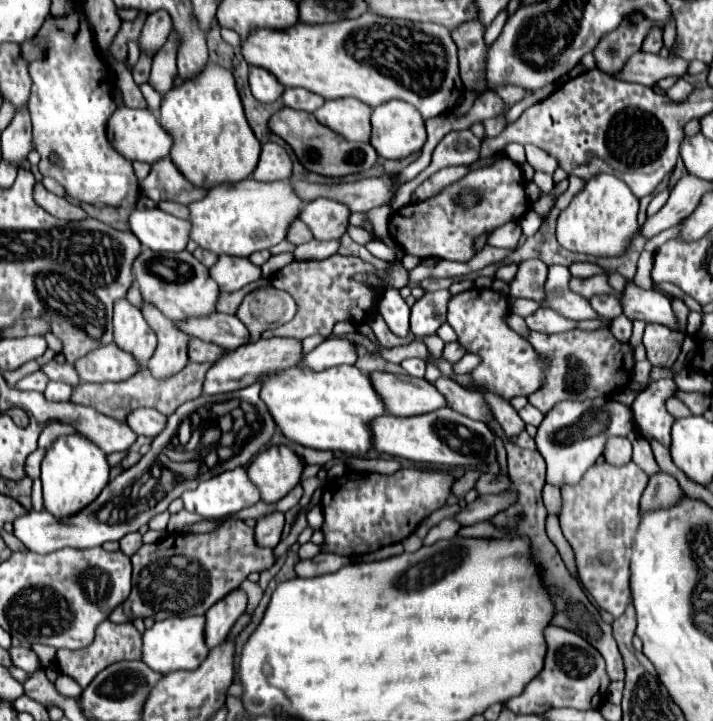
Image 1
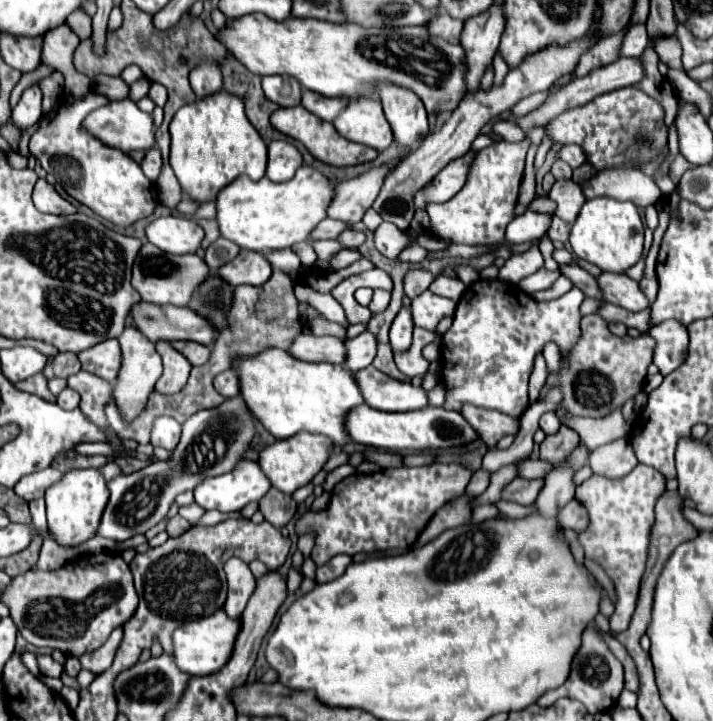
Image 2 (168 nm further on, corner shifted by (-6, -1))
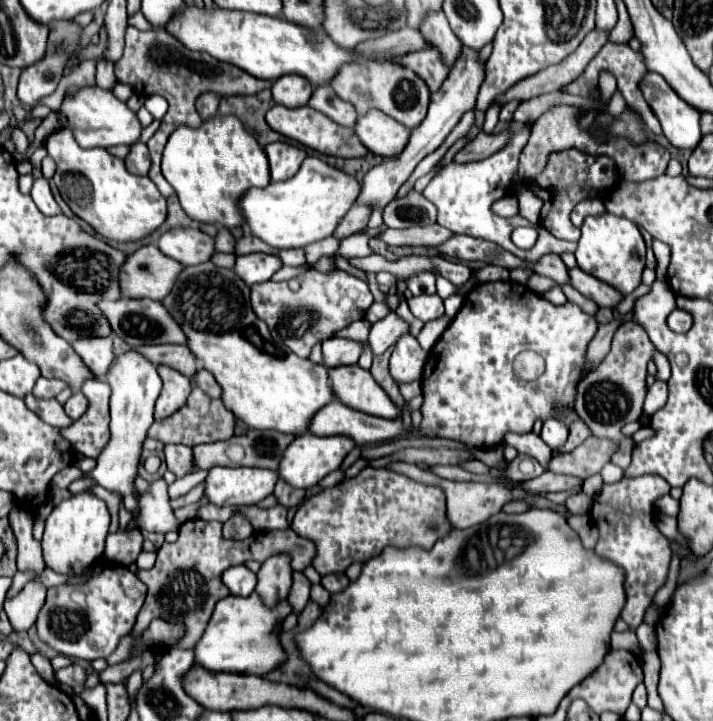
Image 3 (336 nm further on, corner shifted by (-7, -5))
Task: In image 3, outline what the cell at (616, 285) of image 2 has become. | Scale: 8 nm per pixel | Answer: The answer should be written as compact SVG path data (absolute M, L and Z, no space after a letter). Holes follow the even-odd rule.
M571 268L569 270L569 284L575 290L579 290L583 296L591 298L597 306L613 308L623 300L623 296L615 288L611 288L609 284L603 284L601 280L593 278L591 274L583 272L581 268Z

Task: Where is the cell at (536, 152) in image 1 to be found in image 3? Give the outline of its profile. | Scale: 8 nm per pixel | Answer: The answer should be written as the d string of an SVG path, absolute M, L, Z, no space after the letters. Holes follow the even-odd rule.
M583 200L571 212L571 222L575 226L581 226L587 216L599 216L599 214L605 214L605 206L601 200Z

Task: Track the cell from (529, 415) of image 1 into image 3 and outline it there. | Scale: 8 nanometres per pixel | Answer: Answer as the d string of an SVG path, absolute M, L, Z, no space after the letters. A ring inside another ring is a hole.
M547 420L541 430L541 438L551 448L561 448L569 438L569 428L561 420Z

